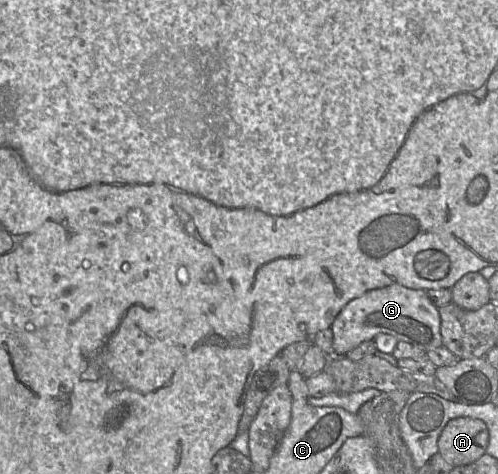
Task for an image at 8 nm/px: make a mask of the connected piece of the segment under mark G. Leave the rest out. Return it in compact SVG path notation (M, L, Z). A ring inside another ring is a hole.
M399 284L370 290L351 300L331 325L335 357L343 357L364 341L378 334L389 334L398 341L408 342L425 352L443 345L439 310L425 290L415 290Z

